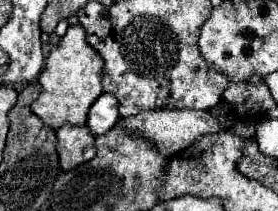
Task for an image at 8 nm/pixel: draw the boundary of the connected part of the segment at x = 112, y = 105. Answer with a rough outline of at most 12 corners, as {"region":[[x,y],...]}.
{"region":[[100,94],[88,110],[86,126],[94,136],[118,122],[114,94]]}

